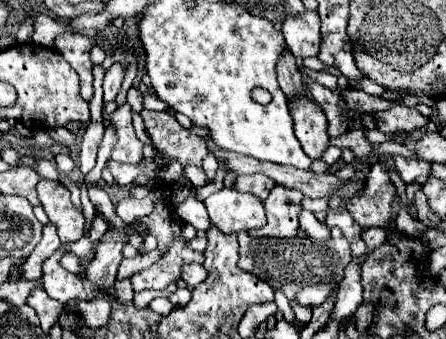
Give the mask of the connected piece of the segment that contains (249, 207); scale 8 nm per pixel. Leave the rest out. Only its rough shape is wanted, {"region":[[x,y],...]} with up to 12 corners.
{"region":[[222,188],[204,200],[224,234],[266,224],[264,204]]}

